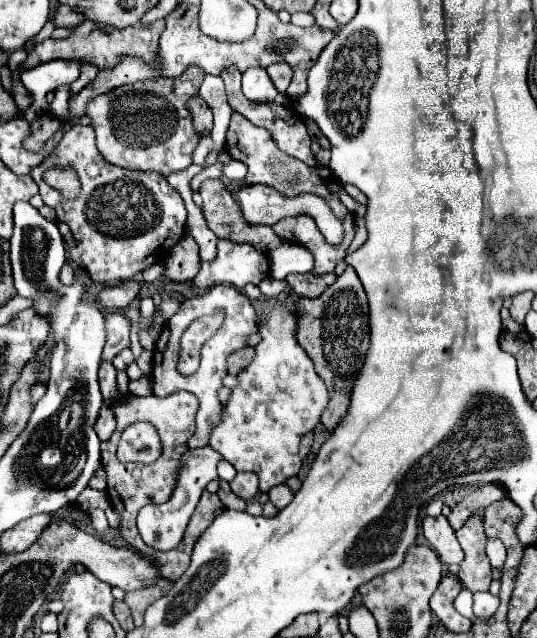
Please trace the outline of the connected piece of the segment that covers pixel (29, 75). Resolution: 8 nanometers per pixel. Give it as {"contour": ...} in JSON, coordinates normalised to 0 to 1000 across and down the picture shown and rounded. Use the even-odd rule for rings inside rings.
{"contour":[[[95,94],[80,97],[65,107],[39,110],[35,122],[43,135],[65,150],[61,166],[50,171],[45,185],[52,191],[67,188],[88,172],[84,147],[95,141],[106,141],[114,132],[132,132],[147,122],[147,97],[143,94]]]}

